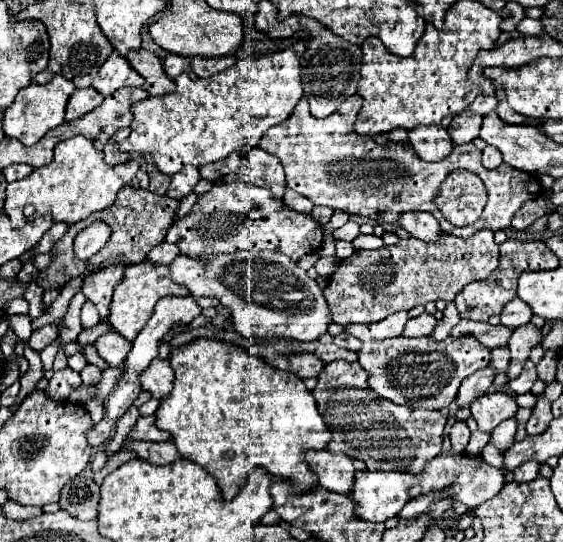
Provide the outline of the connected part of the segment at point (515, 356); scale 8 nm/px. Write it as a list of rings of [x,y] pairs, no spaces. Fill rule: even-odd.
[[[527,323],[527,325],[523,325],[523,327],[519,327],[519,329],[513,331],[513,335],[509,337],[511,367],[509,367],[509,371],[507,371],[507,375],[509,375],[511,379],[515,379],[515,377],[521,373],[525,361],[529,359],[531,349],[533,349],[535,345],[539,345],[541,339],[543,339],[543,333],[541,333],[541,329],[539,329],[537,325],[533,325],[533,323]]]

